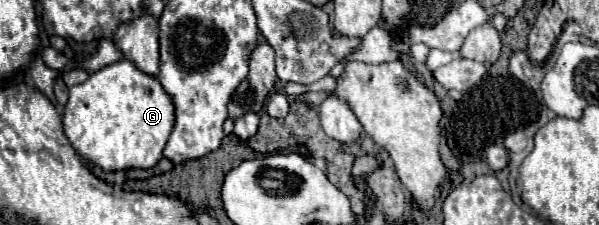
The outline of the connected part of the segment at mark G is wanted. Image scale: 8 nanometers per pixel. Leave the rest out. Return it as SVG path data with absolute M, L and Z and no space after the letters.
M122 59L92 73L84 83L70 87L70 97L64 107L62 123L72 147L104 171L120 171L132 167L150 169L162 159L162 149L172 133L174 103L154 75L144 73L132 61Z

